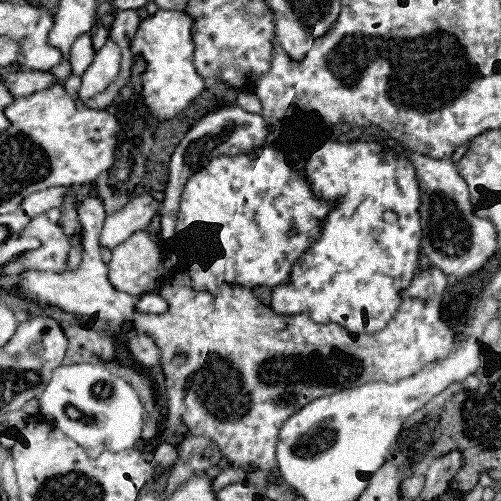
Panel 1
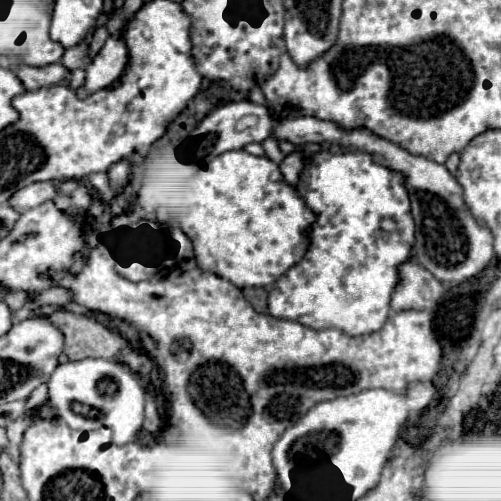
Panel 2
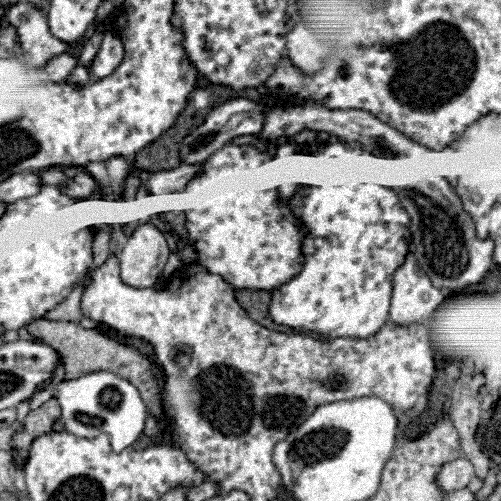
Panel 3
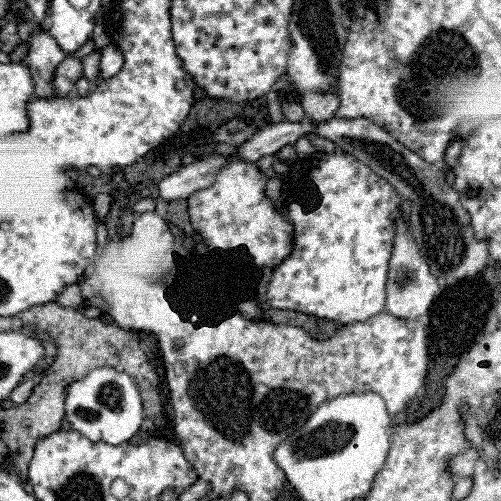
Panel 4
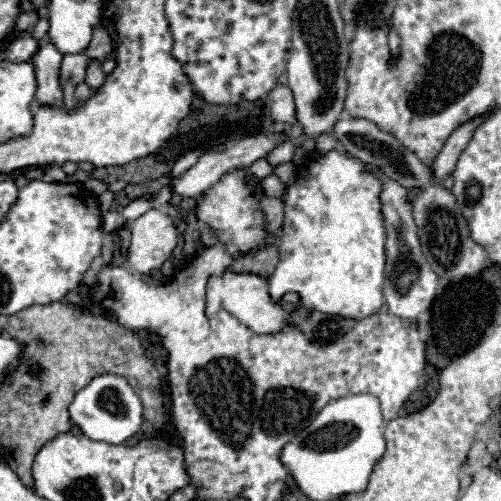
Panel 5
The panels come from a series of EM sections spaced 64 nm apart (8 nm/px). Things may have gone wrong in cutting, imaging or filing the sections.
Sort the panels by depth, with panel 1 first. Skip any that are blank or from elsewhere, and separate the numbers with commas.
1, 2, 3, 4, 5

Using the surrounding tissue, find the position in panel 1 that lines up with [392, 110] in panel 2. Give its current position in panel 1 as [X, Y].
[395, 102]

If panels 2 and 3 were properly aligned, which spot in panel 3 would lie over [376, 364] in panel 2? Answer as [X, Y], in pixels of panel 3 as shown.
[377, 371]

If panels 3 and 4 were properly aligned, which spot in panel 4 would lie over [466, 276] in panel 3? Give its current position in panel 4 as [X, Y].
[465, 269]

